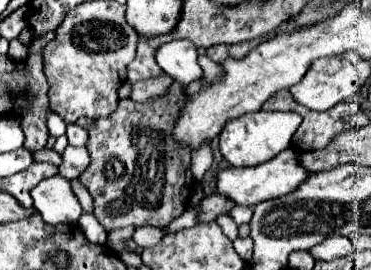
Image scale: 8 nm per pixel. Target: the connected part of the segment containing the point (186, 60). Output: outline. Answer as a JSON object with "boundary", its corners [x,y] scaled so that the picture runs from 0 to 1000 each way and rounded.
{"boundary":[[[504,148],[456,156],[423,185],[429,244],[493,319],[547,281],[547,252],[536,244],[531,215],[531,178],[520,170],[520,156]]]}

